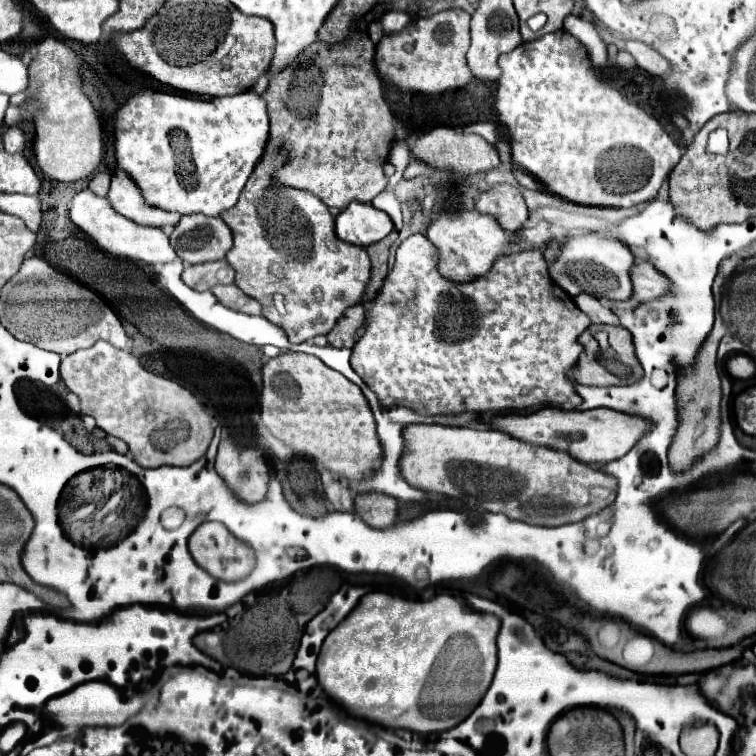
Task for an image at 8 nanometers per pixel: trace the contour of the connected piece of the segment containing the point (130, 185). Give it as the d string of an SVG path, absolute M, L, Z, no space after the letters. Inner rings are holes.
M116 171L112 175L112 185L108 191L110 205L130 221L138 225L150 225L150 227L174 227L180 221L178 213L170 213L158 207L150 207L140 197L140 189L136 189L136 183L126 177L124 171Z

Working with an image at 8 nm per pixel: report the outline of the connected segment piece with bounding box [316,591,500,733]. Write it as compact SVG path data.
M372 591L324 639L316 663L318 683L354 717L380 723L382 727L416 729L420 733L420 729L432 729L432 719L420 713L420 693L444 643L456 633L472 633L476 637L484 665L480 693L486 693L496 671L498 631L500 619L496 615L474 611L460 597L436 595L430 601L412 601Z

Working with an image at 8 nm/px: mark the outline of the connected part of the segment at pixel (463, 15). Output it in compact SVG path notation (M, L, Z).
M448 9L430 17L420 17L410 21L402 31L384 35L380 43L376 45L374 53L374 65L376 73L382 81L392 83L402 91L404 97L410 97L412 93L426 93L426 95L442 95L448 91L456 91L464 87L470 79L472 73L466 63L466 51L470 47L470 15L462 9Z

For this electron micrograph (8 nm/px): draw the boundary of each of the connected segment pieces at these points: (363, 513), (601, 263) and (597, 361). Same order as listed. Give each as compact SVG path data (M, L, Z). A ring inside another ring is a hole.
M360 493L354 499L354 513L376 529L384 529L396 521L396 499L384 493Z
M598 233L570 235L562 243L556 261L550 265L550 277L572 297L586 291L594 297L606 295L614 301L626 301L632 295L632 283L628 277L628 269L632 267L632 263L632 253L616 239L606 239Z
M590 325L580 335L580 345L584 347L580 361L568 371L568 377L582 385L630 385L640 379L640 363L634 357L632 335L620 325ZM596 331L608 333L608 347L600 347L600 341L594 337Z

